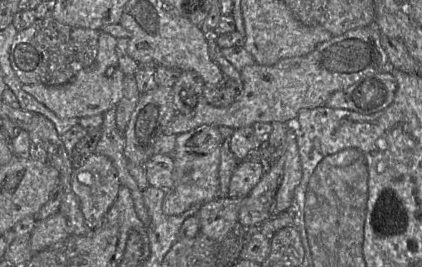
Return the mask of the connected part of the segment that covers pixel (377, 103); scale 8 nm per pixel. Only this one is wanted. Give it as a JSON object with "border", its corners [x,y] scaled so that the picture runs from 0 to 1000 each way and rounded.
{"border":[[[917,258],[867,285],[815,337],[794,341],[768,393],[882,427],[929,386],[938,333],[938,296],[927,262]]]}

